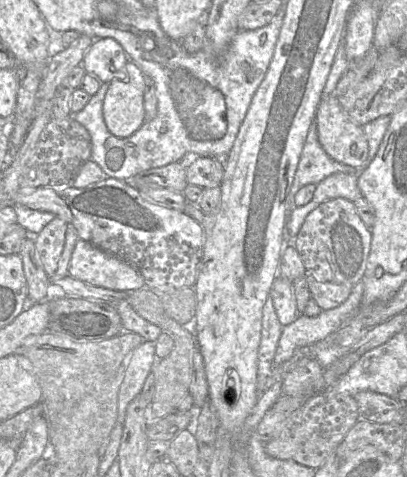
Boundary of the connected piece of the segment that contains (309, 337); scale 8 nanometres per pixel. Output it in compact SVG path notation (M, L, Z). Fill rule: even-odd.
M360 281L352 287L347 300L337 308L322 310L316 317L298 314L294 322L282 329L274 364L280 365L289 361L298 350L320 341L326 341L358 310L361 306L363 292L364 283Z

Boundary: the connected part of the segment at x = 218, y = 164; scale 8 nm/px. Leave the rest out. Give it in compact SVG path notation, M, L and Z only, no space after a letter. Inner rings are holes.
M198 157L186 166L188 184L196 185L203 189L220 186L223 175L223 159Z

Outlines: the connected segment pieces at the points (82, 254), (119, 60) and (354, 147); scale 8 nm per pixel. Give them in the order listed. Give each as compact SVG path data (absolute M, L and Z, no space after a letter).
M78 239L68 275L86 284L130 293L145 288L145 280L130 264L90 242Z
M100 38L93 39L81 65L101 83L110 83L117 77L116 73L125 69L127 62L128 55L116 40Z
M322 98L315 114L319 143L333 160L359 168L366 162L369 147L363 132L342 108L337 98Z

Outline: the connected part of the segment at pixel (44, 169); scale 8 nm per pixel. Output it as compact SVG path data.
M72 115L64 119L51 117L19 177L19 189L71 185L82 164L91 159L91 150L89 132Z

